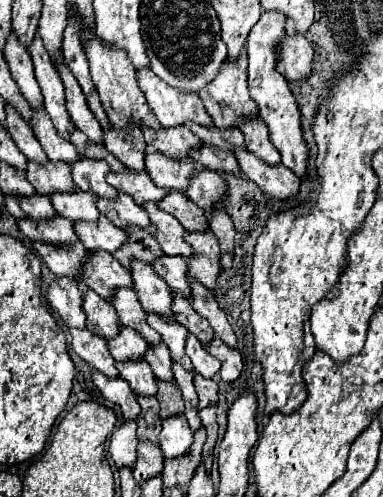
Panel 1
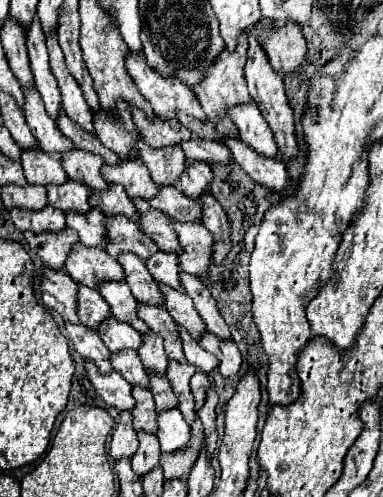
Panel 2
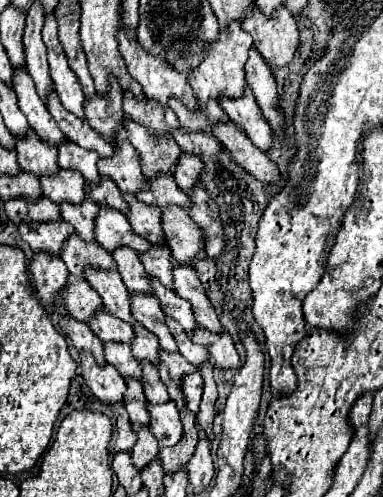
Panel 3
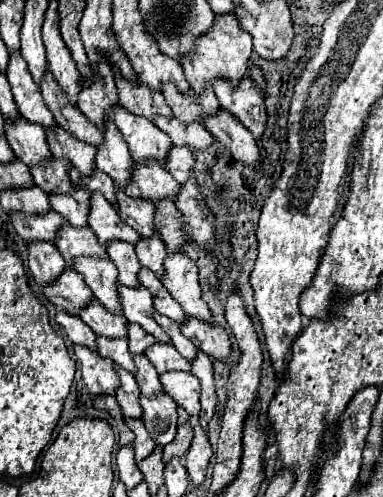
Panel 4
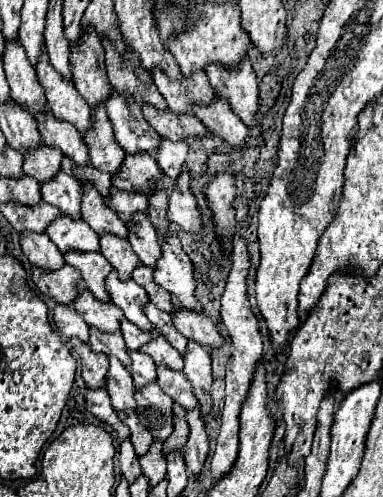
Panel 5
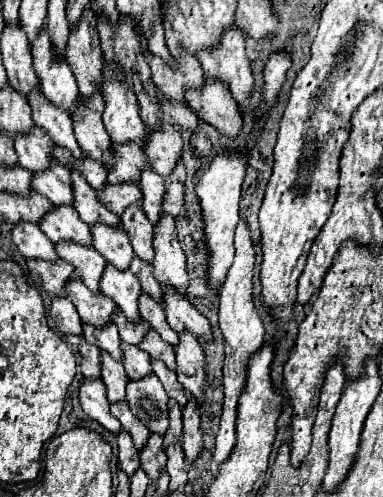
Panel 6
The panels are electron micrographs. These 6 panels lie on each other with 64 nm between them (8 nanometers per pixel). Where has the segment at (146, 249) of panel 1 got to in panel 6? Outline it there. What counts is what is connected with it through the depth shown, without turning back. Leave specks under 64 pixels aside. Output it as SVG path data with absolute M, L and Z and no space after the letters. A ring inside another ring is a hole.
M78 170L72 172L72 182L74 182L74 194L76 194L76 202L74 208L80 214L80 218L88 224L88 226L96 226L96 224L106 224L110 228L120 228L120 218L112 212L108 212L98 196L96 190L82 178L82 174Z

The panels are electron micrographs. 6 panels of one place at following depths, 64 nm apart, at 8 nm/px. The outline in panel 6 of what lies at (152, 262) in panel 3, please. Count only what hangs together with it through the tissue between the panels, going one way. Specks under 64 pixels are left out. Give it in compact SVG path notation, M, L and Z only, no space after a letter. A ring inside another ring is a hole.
M134 204L132 208L126 208L126 212L122 216L122 224L130 238L130 244L134 246L136 256L146 262L152 262L152 258L154 258L154 248L152 248L154 226L144 216L142 208L138 208L138 204Z

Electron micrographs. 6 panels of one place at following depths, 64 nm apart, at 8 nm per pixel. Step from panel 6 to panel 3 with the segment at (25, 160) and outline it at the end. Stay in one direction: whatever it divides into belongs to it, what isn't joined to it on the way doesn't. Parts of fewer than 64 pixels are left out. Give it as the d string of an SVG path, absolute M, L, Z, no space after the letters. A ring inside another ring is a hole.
M60 170L54 176L40 178L40 184L44 188L44 196L48 196L56 204L82 204L82 200L86 198L86 182L80 172Z

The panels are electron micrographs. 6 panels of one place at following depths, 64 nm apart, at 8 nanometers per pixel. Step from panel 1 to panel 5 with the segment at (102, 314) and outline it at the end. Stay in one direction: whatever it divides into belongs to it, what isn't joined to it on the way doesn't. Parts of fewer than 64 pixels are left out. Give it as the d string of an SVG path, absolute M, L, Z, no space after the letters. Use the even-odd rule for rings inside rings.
M68 264L56 272L36 272L34 268L32 278L42 294L46 294L58 304L74 306L76 296L78 296L76 292L80 286L80 272L76 272L76 268Z

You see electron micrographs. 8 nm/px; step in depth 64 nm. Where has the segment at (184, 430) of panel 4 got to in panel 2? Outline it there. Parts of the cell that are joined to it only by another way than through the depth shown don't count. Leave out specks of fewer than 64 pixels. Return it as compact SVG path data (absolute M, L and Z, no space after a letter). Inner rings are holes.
M200 420L190 426L192 428L192 440L188 442L188 448L182 448L182 452L172 452L172 456L162 456L160 458L160 468L164 470L164 480L186 480L194 462L198 460L200 448L204 444L204 428Z

